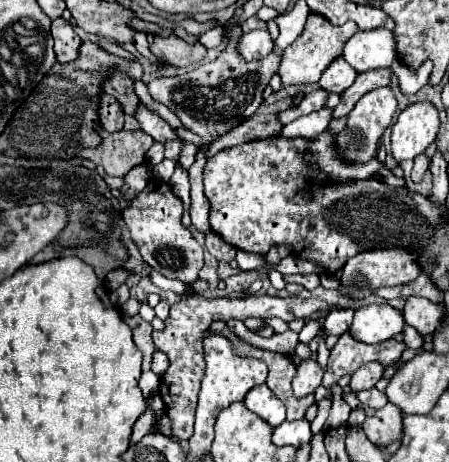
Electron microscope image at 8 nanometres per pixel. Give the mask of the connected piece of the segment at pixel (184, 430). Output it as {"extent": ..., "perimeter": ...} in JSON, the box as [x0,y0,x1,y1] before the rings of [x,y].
{"extent":[152,295,336,439],"perimeter":[[[184,295],[178,303],[170,307],[170,315],[164,321],[162,331],[152,331],[152,341],[154,345],[164,351],[170,359],[170,367],[160,379],[162,387],[162,399],[166,405],[166,415],[170,417],[170,431],[172,437],[178,439],[190,439],[192,429],[194,429],[194,401],[198,401],[198,385],[202,381],[202,331],[210,327],[212,321],[228,321],[228,319],[246,319],[246,317],[280,317],[284,321],[292,321],[298,317],[312,317],[318,311],[330,311],[336,309],[336,305],[330,305],[322,299],[310,297],[270,297],[270,295],[250,295],[250,297],[240,297],[240,299],[230,299],[230,297],[216,297],[216,299],[204,299],[198,295]]]}

